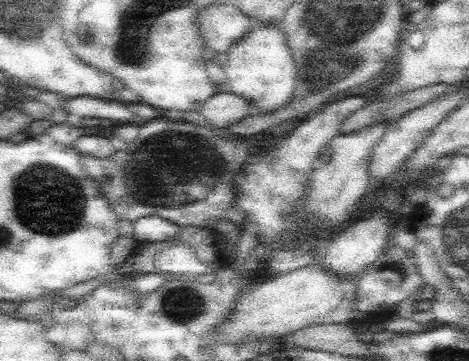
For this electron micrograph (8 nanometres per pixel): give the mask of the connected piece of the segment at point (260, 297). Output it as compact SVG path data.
M310 264L310 266L281 274L270 282L246 286L237 295L234 309L229 316L218 325L216 336L222 336L222 344L238 344L250 336L256 337L259 341L262 341L262 338L291 339L299 329L317 324L358 324L360 320L364 320L356 306L359 278L361 274L356 279L338 279L335 275L326 273L321 264Z

